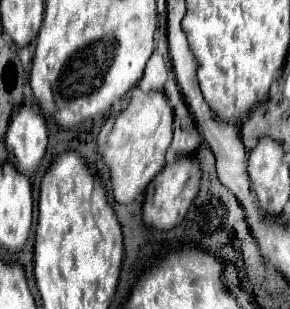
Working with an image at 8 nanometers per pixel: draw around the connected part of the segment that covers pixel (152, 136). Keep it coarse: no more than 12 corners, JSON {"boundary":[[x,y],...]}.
{"boundary":[[131,90],[97,150],[115,200],[133,202],[165,166],[173,108]]}

